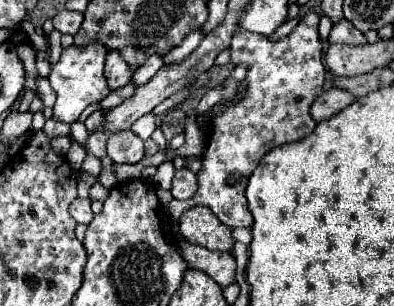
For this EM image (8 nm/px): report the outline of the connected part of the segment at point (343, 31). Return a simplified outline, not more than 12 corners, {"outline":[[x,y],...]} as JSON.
{"outline":[[346,18],[336,22],[330,32],[330,42],[366,44],[360,30]]}

